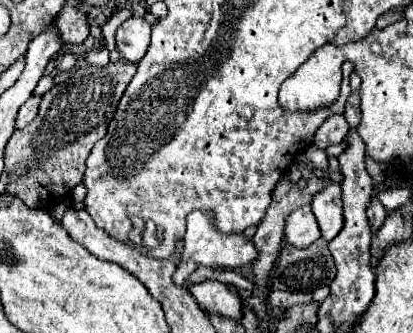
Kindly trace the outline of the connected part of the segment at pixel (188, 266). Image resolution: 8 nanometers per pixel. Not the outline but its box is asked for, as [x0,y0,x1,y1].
[173,211,257,285]

